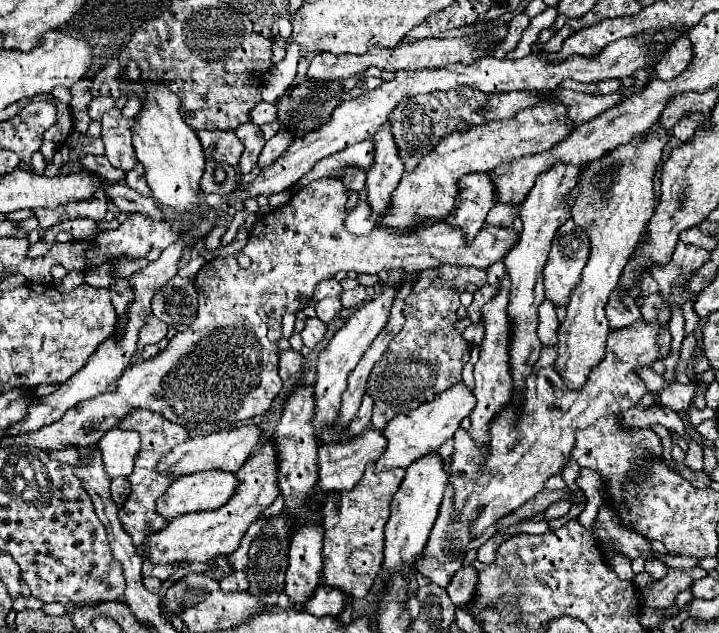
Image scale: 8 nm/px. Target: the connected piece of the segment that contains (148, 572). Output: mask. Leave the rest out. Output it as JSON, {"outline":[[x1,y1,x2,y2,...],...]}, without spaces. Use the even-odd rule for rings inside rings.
{"outline":[[149,561,143,563,143,575,145,577,157,577,157,579,167,579,169,575,173,575,175,571,181,571,189,565,173,565,173,567,163,567,163,565,151,565]]}

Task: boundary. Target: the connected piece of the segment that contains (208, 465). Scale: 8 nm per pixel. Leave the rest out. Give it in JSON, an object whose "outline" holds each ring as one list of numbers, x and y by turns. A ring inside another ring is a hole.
{"outline":[[245,425,241,429,211,433,205,437,193,437,193,439,187,439,185,443,175,445,167,455,163,455,161,461,157,463,157,471,163,475,169,475,173,479,179,479,179,477,191,475,191,473,211,471,211,469,237,473,237,469,241,469,241,465,247,461,247,457,251,455,251,451,257,445,259,445,259,427,257,425]]}

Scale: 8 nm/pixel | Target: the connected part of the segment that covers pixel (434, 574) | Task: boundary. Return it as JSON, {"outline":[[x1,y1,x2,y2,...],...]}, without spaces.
{"outline":[[449,481,447,487,445,487,445,495,443,495,443,501,441,501,439,515,437,515,437,519,435,519,435,525,433,525,433,529,431,529,429,541,427,541,427,545,425,545,423,557,417,561,417,571,423,573,429,581,433,581,435,585,439,585,441,589,447,589,451,577,463,567,465,551,469,549,469,543,471,543,469,529,465,527,465,523,461,521,457,509,453,507,453,495,455,495,455,487,453,487,451,481]]}

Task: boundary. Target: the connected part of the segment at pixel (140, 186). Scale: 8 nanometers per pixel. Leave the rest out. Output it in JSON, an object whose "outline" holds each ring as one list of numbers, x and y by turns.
{"outline":[[137,163,137,165,127,173,125,183,127,183,131,189,143,193,143,195,149,195,149,193,151,193,151,189,149,189,149,185,147,185,147,181,145,181,145,173,143,173,143,165,141,165,141,163]]}

